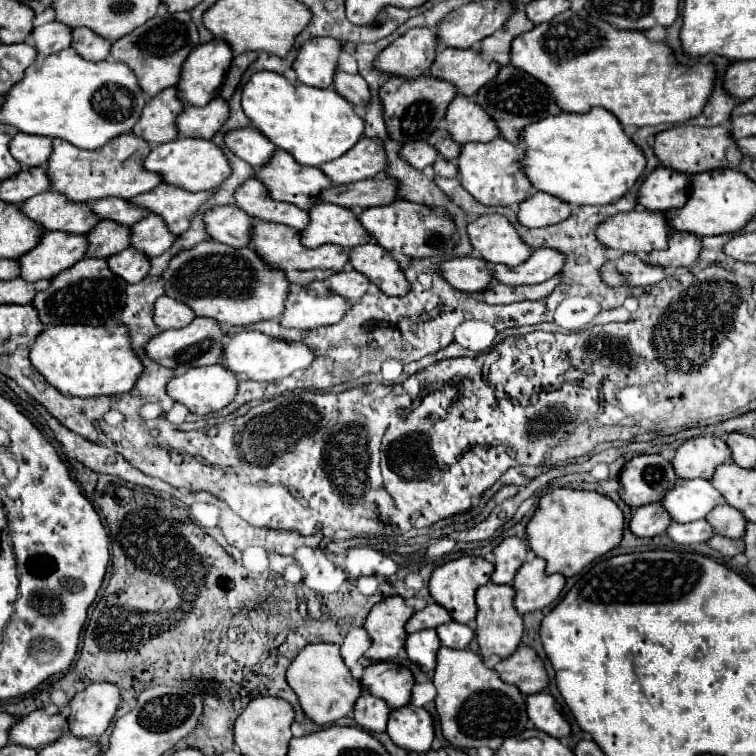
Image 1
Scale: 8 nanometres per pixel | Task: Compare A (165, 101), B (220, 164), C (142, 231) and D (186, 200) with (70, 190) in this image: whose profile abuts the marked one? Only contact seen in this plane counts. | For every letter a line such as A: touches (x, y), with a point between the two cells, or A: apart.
A: touches (140, 137)
B: touches (147, 171)
C: apart
D: touches (144, 192)

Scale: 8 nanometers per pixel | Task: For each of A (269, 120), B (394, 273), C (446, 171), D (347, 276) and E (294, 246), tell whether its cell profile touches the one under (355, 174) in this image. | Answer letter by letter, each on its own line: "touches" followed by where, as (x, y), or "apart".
A: touches (342, 154)
B: apart
C: apart
D: apart
E: apart

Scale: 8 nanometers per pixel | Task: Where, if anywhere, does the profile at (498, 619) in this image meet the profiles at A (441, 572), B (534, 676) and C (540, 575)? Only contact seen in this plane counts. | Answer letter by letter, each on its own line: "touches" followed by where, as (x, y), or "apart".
A: touches (475, 600)
B: touches (513, 653)
C: touches (514, 600)

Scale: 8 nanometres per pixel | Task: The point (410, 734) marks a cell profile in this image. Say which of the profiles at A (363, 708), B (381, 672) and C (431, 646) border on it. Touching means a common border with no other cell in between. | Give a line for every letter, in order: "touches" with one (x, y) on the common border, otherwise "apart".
A: touches (388, 720)
B: touches (400, 707)
C: apart

